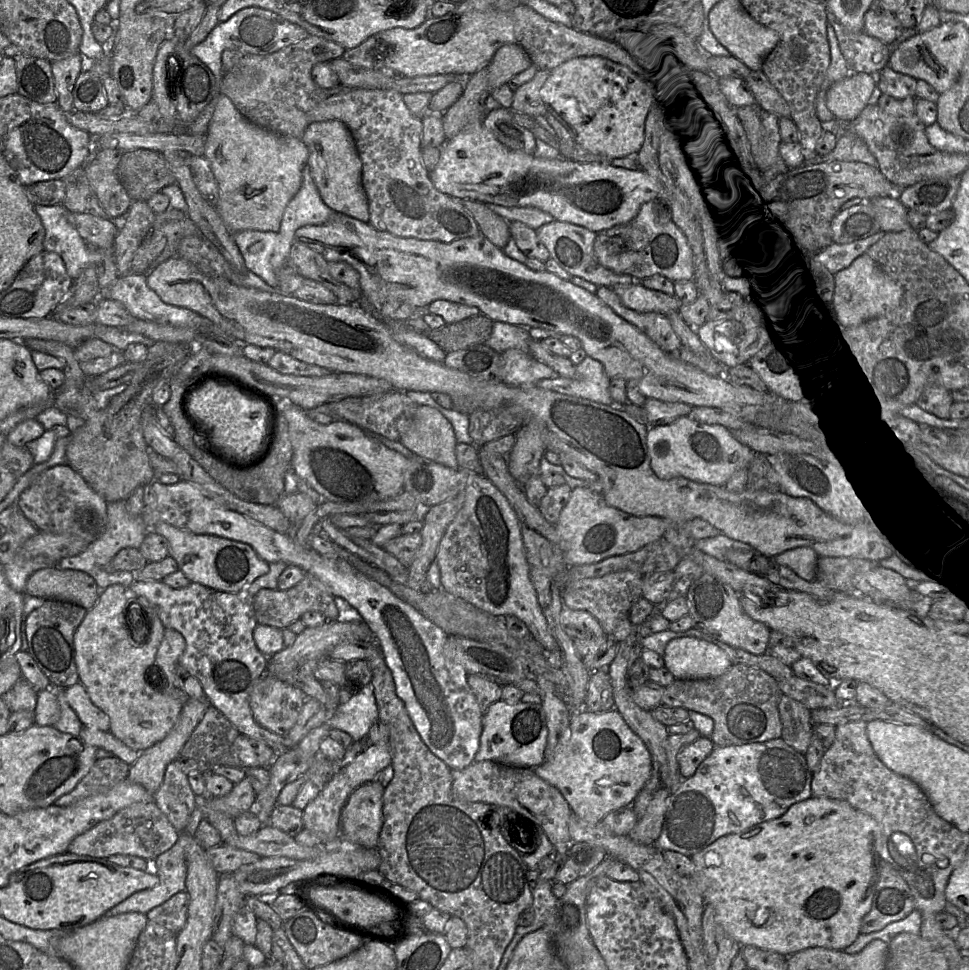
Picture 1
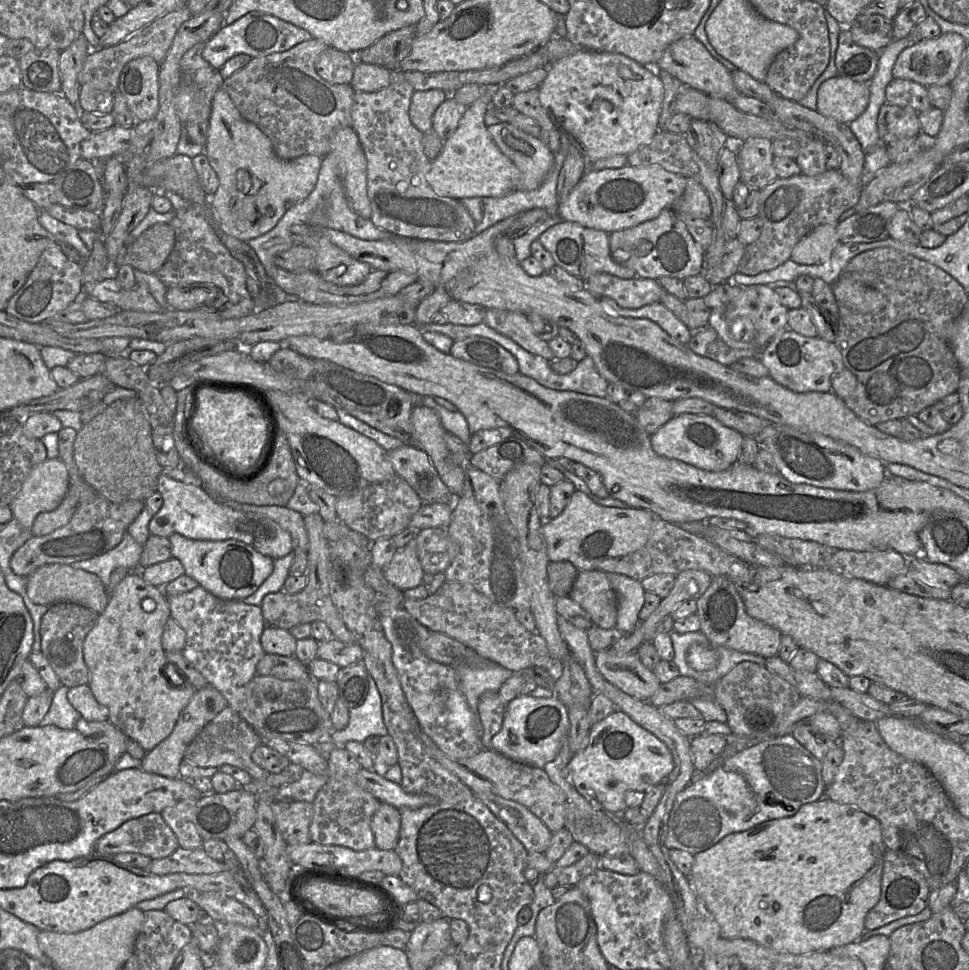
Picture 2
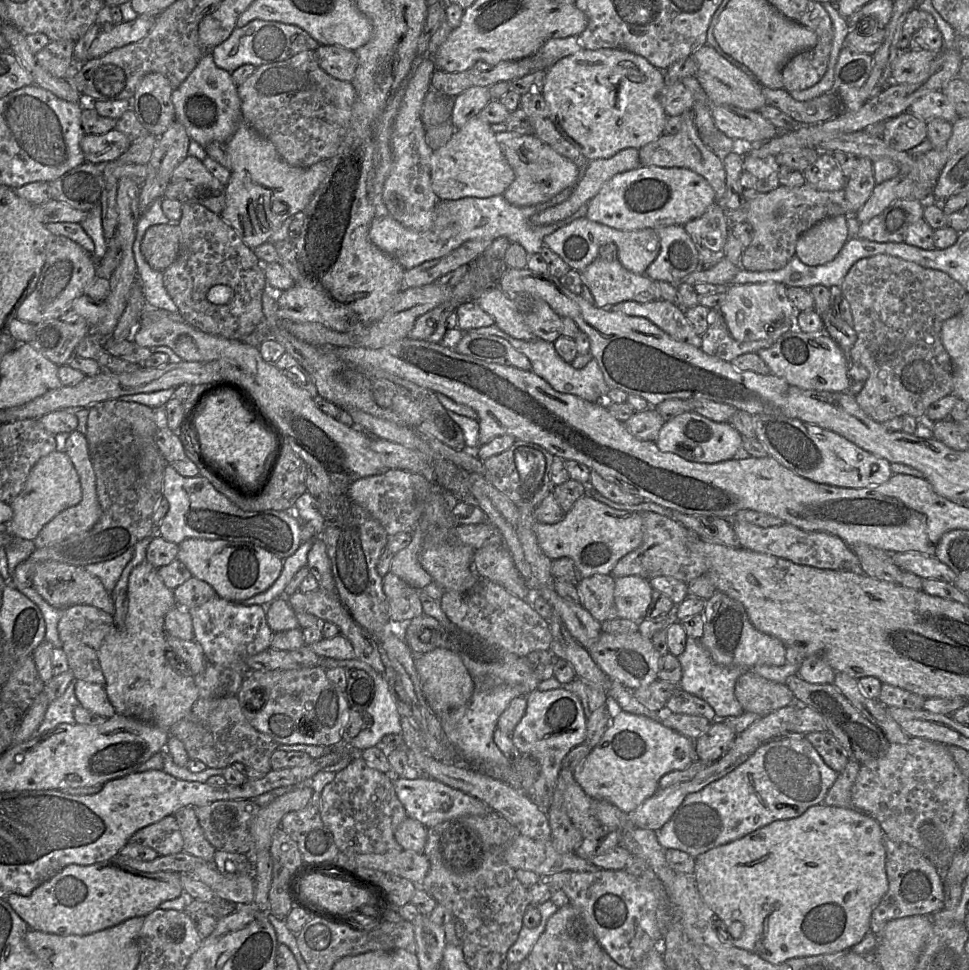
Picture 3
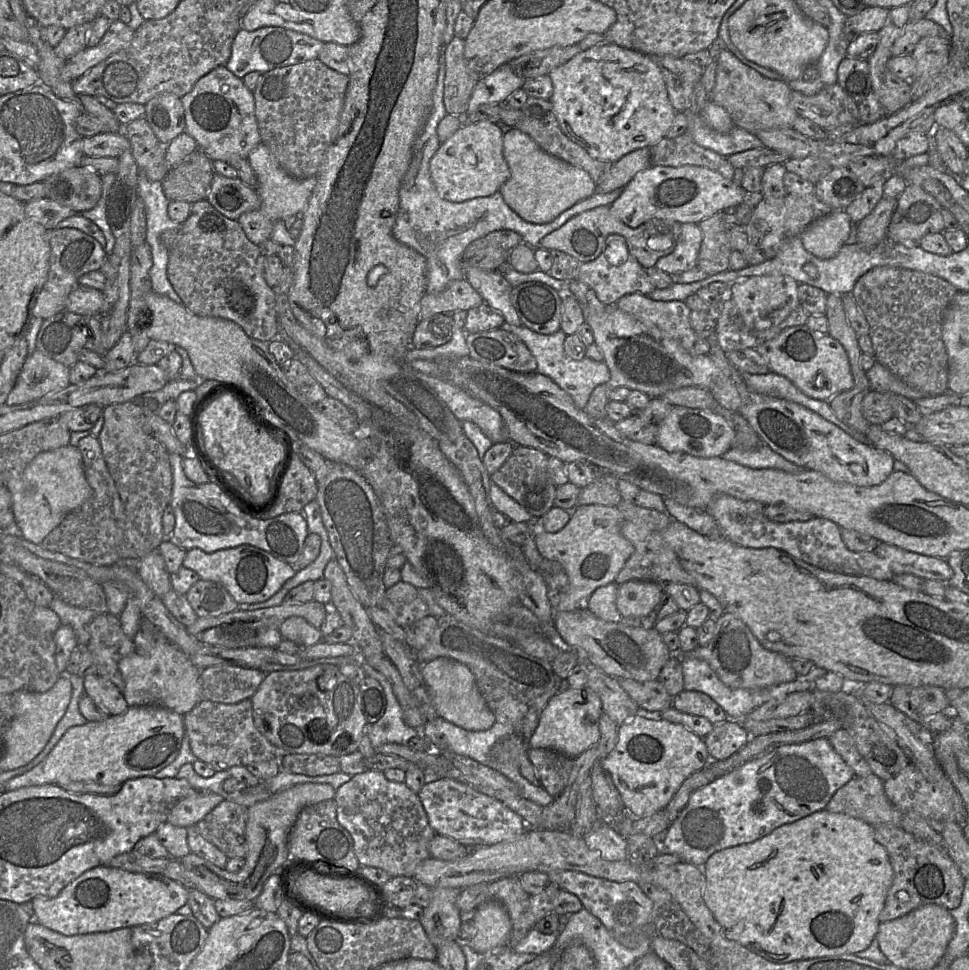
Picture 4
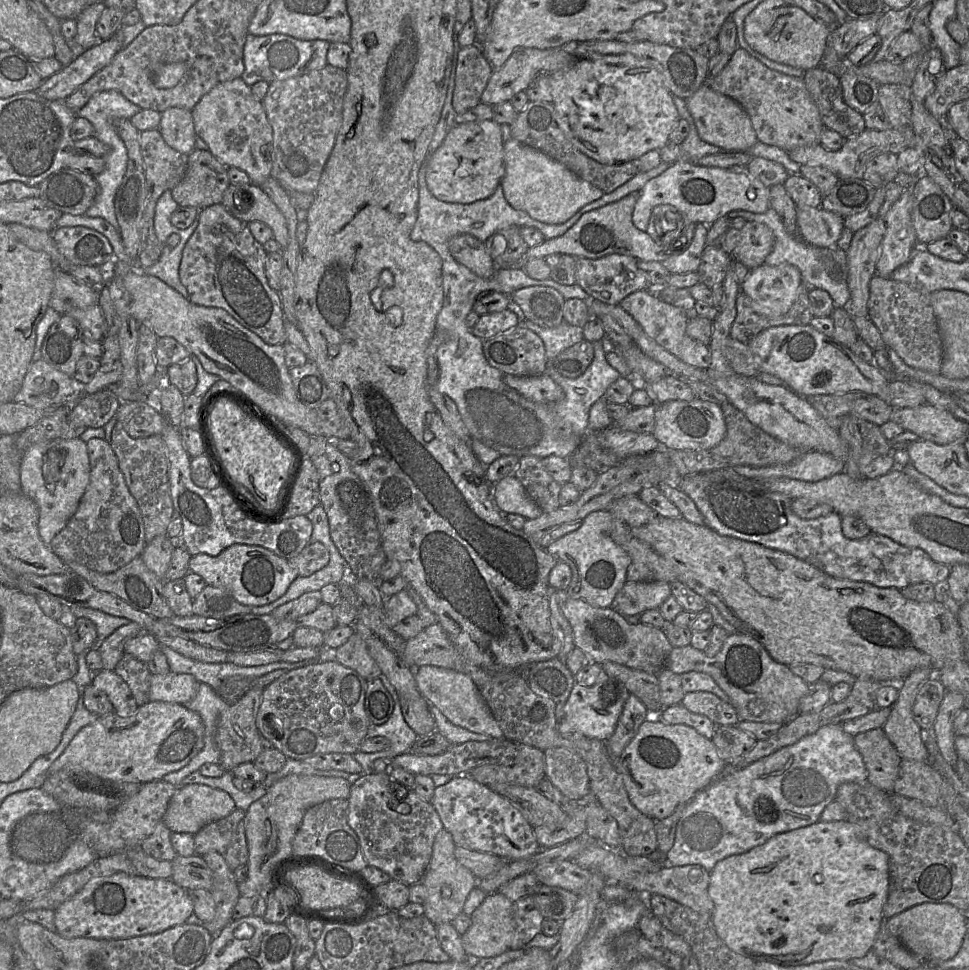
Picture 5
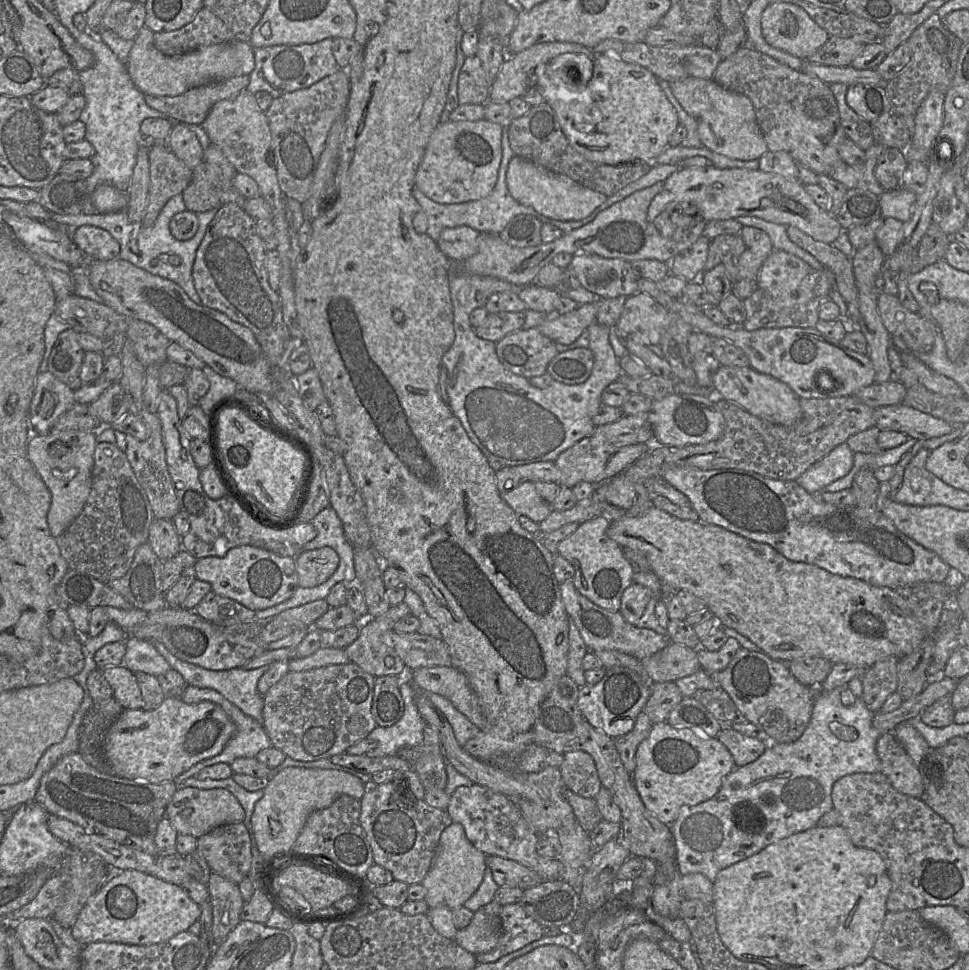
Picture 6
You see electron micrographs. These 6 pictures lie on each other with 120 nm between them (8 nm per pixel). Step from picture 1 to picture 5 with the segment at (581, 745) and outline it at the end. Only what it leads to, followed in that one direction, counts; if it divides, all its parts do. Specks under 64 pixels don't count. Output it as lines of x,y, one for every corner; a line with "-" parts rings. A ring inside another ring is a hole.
646,720
635,737
626,746
621,756
615,760
615,767
621,775
631,803
644,815
655,821
669,817
676,808
689,803
696,794
706,789
719,778
726,763
721,759
711,741
687,725
670,725
661,721

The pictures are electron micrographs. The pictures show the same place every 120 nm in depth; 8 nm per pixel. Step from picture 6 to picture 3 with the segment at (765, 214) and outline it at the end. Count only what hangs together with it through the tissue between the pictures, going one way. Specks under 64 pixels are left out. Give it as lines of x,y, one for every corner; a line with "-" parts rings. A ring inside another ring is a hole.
639,166
608,180
588,203
586,218
619,230
683,225
702,216
715,203
708,181
687,168
-
847,216
828,217
799,237
795,255
808,266
823,265
838,255
847,240

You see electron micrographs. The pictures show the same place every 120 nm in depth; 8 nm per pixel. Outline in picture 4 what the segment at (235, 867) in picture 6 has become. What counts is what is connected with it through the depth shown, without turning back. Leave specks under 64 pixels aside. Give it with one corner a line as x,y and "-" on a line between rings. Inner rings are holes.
224,799
196,825
200,835
219,848
228,858
244,858
248,807

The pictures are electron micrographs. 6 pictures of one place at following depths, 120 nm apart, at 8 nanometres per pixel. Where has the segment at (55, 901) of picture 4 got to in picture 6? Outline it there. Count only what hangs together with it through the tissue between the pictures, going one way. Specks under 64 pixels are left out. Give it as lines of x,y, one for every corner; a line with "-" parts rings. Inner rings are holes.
134,870
113,872
88,900
71,928
71,934
82,946
96,942
150,946
187,931
199,920
201,913
200,905
181,886

